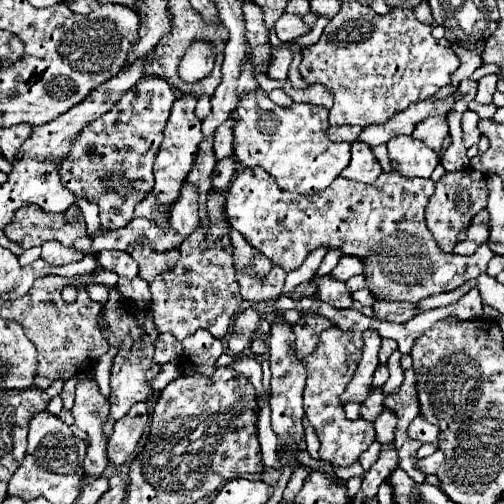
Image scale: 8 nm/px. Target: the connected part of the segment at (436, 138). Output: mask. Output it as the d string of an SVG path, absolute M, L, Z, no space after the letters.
M433 116L419 122L413 130L413 138L425 142L433 152L439 152L443 140L449 136L449 124L445 116Z

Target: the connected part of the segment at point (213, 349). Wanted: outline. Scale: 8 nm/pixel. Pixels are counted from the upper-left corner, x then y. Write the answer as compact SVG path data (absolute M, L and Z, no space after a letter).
M197 330L183 340L183 354L179 366L183 374L203 374L211 376L217 370L217 360L225 352L221 340L213 338L207 330Z

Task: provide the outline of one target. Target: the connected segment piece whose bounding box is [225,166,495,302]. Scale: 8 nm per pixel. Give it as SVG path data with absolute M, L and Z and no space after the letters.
M253 166L253 168L239 170L231 180L231 186L225 194L227 198L225 210L229 216L229 224L237 232L241 232L251 246L255 246L261 254L265 254L275 264L279 264L285 272L299 268L311 250L325 244L327 248L341 248L343 254L353 254L363 258L367 268L365 270L367 286L375 298L393 300L393 302L419 302L421 298L459 288L463 282L485 272L489 260L495 256L495 252L489 248L487 242L479 244L473 256L449 256L435 244L423 218L433 188L435 182L431 178L403 178L401 174L395 172L383 172L373 184L351 182L339 176L335 178L335 182L331 182L327 190L323 190L323 194L309 196L309 194L293 194L287 190L279 190L271 174L267 174L259 166Z

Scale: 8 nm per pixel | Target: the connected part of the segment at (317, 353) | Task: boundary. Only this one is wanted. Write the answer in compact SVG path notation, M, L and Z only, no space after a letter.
M329 328L329 330L323 330L317 348L303 360L309 372L305 394L303 394L305 416L321 442L321 448L319 448L321 460L329 462L335 468L349 468L351 464L355 464L359 456L375 440L373 424L361 416L357 420L349 420L341 404L341 394L351 382L357 370L357 364L361 360L361 348L363 348L361 334L349 334L339 328Z

